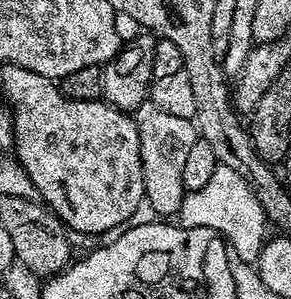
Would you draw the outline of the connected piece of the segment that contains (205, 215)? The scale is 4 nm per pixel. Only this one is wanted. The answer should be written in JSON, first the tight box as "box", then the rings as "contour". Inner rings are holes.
{"box":[176,165,268,262],"contour":[[[218,165],[209,177],[208,183],[199,190],[187,192],[182,198],[182,206],[176,214],[177,224],[186,229],[192,227],[208,227],[215,229],[226,240],[227,246],[240,255],[242,261],[257,262],[262,246],[268,240],[268,222],[264,207],[260,207],[260,199],[252,191],[252,187],[232,167]]]}

